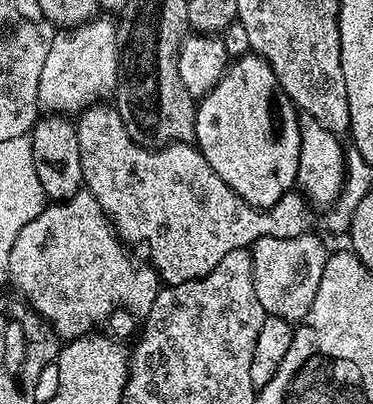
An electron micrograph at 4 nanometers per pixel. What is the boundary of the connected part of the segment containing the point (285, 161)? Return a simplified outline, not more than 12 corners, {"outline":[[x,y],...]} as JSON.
{"outline":[[255,53],[199,100],[195,146],[252,207],[296,187],[298,108]]}

